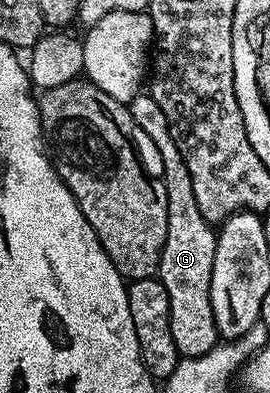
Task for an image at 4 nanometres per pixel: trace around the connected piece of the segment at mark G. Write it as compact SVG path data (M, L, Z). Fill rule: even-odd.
M141 93L132 98L127 108L132 115L135 130L139 134L141 131L152 142L153 149L160 154L160 167L164 170L162 182L166 189L168 220L166 221L166 245L162 245L158 278L162 281L162 285L166 285L166 297L170 297L170 333L173 334L174 345L180 350L183 358L201 357L202 354L209 353L210 349L214 349L218 342L214 309L210 305L210 281L214 273L216 231L213 224L208 223L206 217L202 217L202 209L198 209L198 201L194 198L194 185L190 181L190 169L186 169L186 161L178 145L174 145L174 137L170 137L170 125L158 101L154 101L151 93Z

